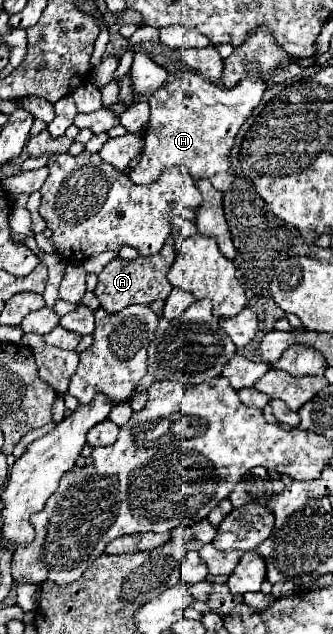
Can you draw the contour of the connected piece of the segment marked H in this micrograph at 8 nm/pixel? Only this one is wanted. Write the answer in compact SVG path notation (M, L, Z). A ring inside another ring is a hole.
M185 70L179 74L179 78L165 82L157 92L149 96L151 116L143 136L145 146L141 152L141 160L131 170L129 178L135 184L149 184L159 176L163 168L183 164L195 180L209 178L217 190L229 190L235 176L229 164L235 134L239 132L245 118L253 112L253 108L261 102L265 90L267 80L255 74L245 76L231 90L207 82L191 70Z

